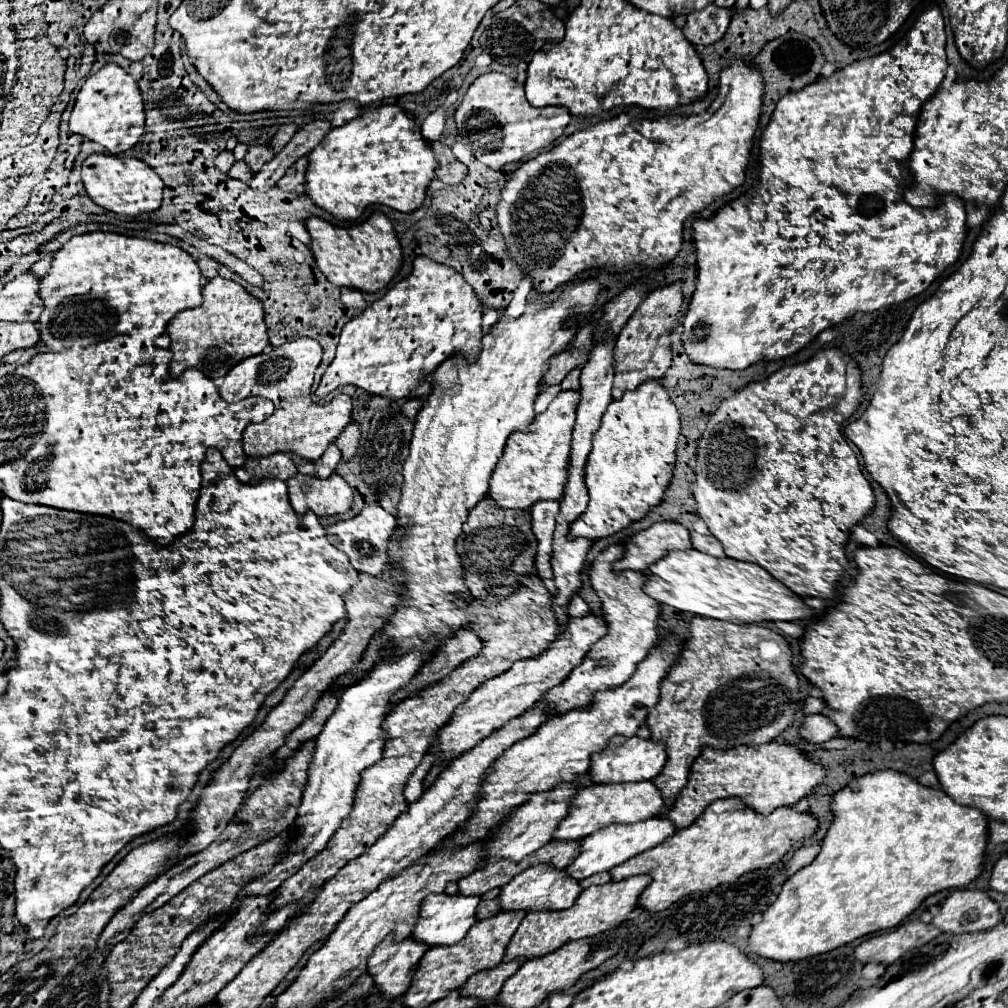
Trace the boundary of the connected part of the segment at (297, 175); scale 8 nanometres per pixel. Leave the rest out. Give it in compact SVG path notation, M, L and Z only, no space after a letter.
M300 158L290 166L290 170L284 174L284 178L278 182L280 190L290 190L296 192L304 184L304 174L306 174L306 158Z

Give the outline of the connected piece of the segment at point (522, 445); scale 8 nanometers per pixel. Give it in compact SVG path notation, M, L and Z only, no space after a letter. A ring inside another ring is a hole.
M568 390L560 392L556 400L548 406L544 414L538 414L526 432L514 432L506 446L504 454L498 460L492 478L490 478L490 492L488 496L500 508L518 508L530 510L540 500L558 500L564 484L566 484L566 470L570 458L570 440L572 428L576 422L576 406L580 400L580 392Z

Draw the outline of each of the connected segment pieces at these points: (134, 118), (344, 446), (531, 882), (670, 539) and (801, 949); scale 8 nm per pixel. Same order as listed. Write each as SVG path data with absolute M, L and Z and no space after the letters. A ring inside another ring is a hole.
M106 64L100 72L86 78L82 90L78 92L76 106L70 116L70 130L102 144L110 154L122 154L140 142L144 122L144 100L138 82L118 64Z
M350 422L350 426L346 426L344 434L340 434L340 438L336 440L336 446L340 448L344 460L352 460L356 456L358 442L360 442L360 428L354 422Z
M532 866L512 878L502 890L500 890L500 906L502 910L564 910L576 902L576 896L580 894L580 886L576 880L568 878L566 870L552 870L550 866Z
M658 522L626 542L626 554L614 562L614 570L640 570L644 572L648 564L660 560L670 550L688 550L690 532L676 522Z
M880 770L880 772L868 774L868 776L854 778L846 788L842 788L840 792L834 794L830 808L832 808L834 820L830 822L830 826L826 830L826 836L822 840L822 852L816 856L816 860L812 864L798 870L792 878L788 878L784 882L778 900L772 906L768 906L768 910L762 916L762 922L752 928L750 948L752 948L754 954L764 956L764 958L772 958L772 960L778 960L778 962L792 962L792 960L804 960L804 958L810 958L810 956L816 956L816 954L822 954L822 952L830 952L830 950L840 948L840 946L844 946L844 944L848 944L856 938L866 936L866 934L896 928L928 896L932 896L936 892L942 892L946 888L964 888L982 874L984 850L986 850L986 844L988 844L988 818L972 806L956 804L944 790L922 786L918 780L910 778L908 774L902 774L902 772L896 772L896 770Z

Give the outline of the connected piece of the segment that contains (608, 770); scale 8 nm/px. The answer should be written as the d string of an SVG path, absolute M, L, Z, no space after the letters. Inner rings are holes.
M638 736L622 738L622 742L612 742L600 756L596 756L596 762L592 762L590 776L594 784L612 784L612 782L640 782L640 780L652 780L660 774L666 762L666 750L662 742L644 740Z

